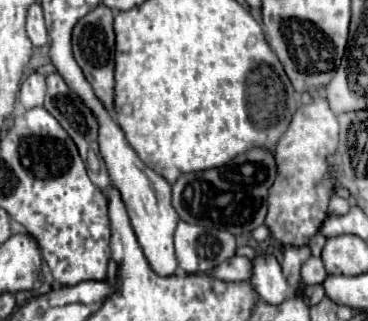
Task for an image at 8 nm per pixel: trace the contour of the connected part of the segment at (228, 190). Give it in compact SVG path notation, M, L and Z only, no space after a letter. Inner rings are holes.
M255 147L223 167L181 175L173 185L173 207L187 223L195 225L199 221L199 225L203 227L223 229L233 235L249 233L251 229L265 223L267 203L263 201L267 199L267 191L275 175L277 165L273 159L273 151Z

